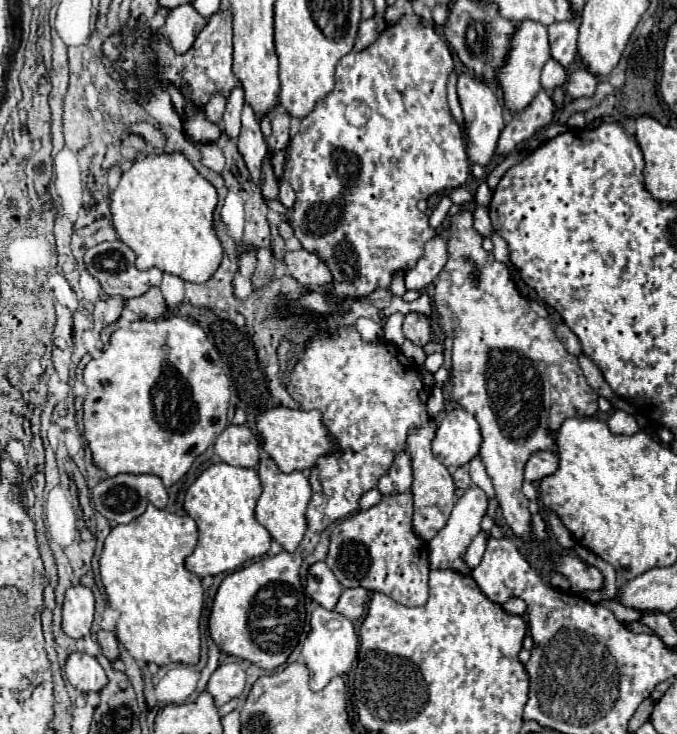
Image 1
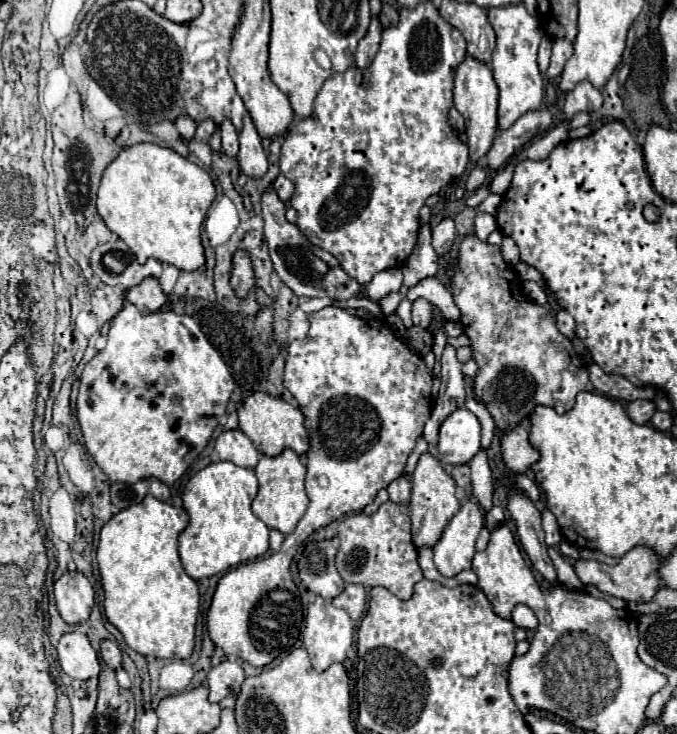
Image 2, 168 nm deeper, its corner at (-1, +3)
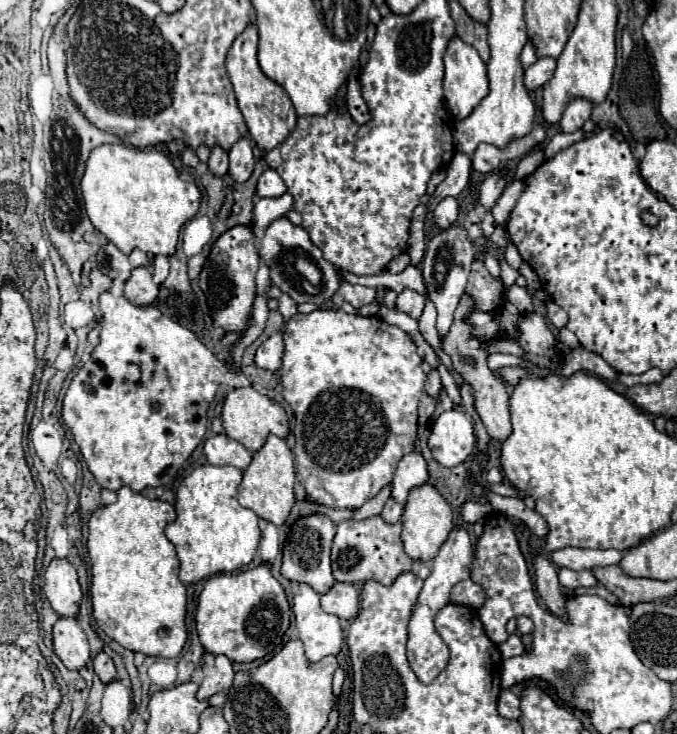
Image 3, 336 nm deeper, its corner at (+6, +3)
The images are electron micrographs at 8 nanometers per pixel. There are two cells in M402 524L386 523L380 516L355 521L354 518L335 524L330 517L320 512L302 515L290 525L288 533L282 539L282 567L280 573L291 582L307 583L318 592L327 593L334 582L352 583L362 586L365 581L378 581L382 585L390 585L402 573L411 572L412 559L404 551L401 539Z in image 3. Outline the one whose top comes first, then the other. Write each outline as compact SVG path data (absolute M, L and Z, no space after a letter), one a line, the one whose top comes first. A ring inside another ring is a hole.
M320 512L297 517L290 525L286 537L282 539L280 573L291 582L307 583L318 594L327 593L335 582L331 568L331 545L336 530L337 524Z
M380 516L355 521L354 518L337 524L331 545L331 568L335 582L362 586L365 581L390 585L402 573L411 572L412 559L404 551L401 539L402 524L386 523Z

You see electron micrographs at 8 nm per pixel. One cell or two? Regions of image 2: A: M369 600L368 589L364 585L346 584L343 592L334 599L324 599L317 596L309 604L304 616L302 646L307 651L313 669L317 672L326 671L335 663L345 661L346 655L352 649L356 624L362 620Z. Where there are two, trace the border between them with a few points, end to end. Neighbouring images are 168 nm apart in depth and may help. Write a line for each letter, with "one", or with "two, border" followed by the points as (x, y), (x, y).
A: two, border (331, 600), (335, 606), (343, 609), (356, 623)

